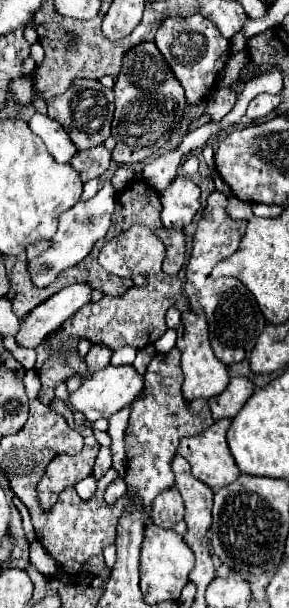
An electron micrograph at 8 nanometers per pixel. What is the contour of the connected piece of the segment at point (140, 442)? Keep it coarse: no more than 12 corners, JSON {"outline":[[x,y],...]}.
{"outline":[[179,350],[155,354],[131,406],[125,482],[145,520],[173,486],[183,436],[207,430],[207,400],[181,394]]}

